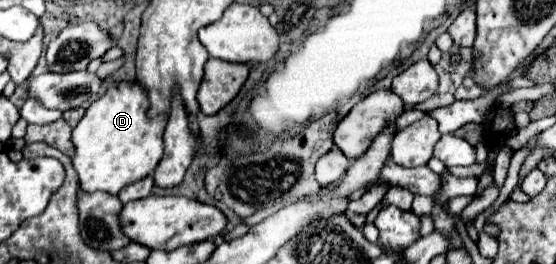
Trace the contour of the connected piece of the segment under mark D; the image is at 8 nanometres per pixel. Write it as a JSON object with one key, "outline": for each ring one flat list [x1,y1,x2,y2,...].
{"outline":[[108,80,106,92,88,106,84,118,72,130,72,142,76,146,72,162,82,190,118,194,120,188,154,172,164,154,162,134,168,124,168,114,150,118,148,108,148,94,138,80]]}

